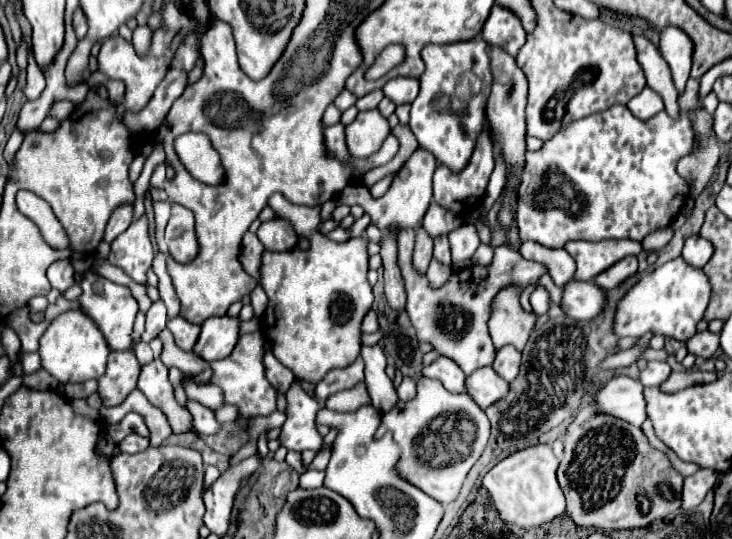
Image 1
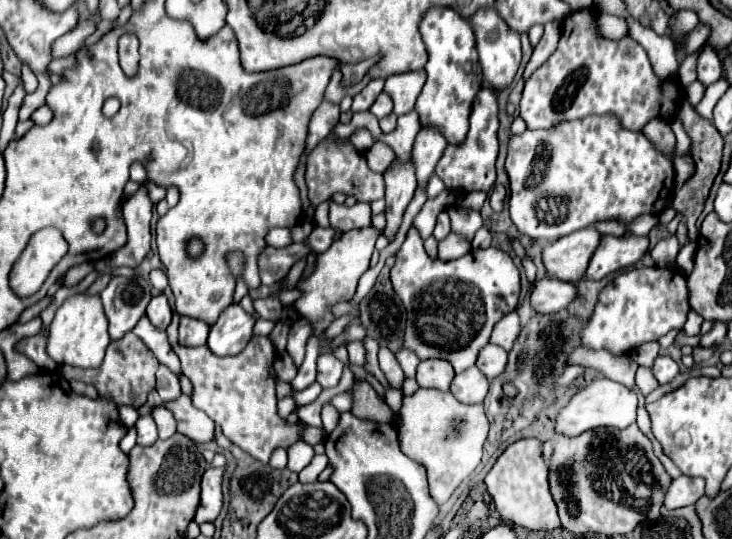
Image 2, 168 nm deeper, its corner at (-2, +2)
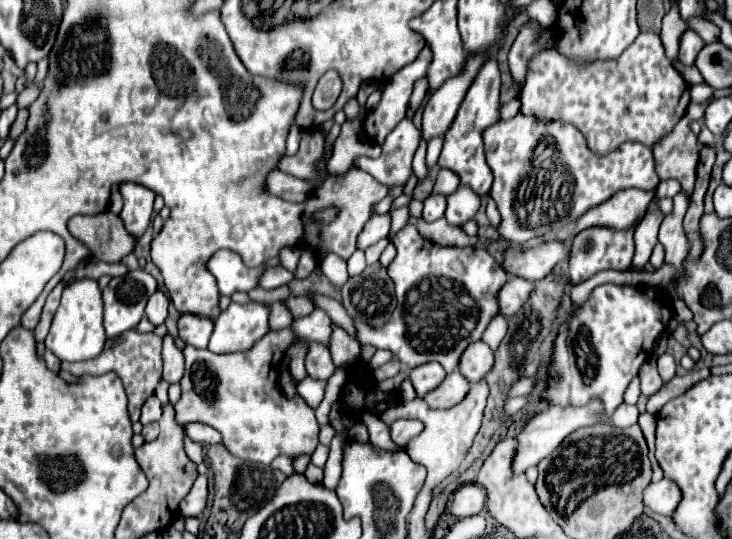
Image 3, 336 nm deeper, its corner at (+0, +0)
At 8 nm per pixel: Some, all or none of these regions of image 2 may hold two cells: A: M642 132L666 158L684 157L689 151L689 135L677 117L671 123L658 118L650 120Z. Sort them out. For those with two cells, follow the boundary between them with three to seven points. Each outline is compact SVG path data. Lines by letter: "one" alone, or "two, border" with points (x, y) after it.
A: two, border (670, 123), (669, 127), (675, 137), (674, 156)

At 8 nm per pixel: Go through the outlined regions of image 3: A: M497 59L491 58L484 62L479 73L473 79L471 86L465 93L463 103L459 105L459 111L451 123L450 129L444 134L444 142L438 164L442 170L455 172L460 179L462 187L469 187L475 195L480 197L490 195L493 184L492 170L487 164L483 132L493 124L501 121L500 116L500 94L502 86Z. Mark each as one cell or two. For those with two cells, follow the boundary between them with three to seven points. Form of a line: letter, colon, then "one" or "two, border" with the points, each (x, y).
A: one

